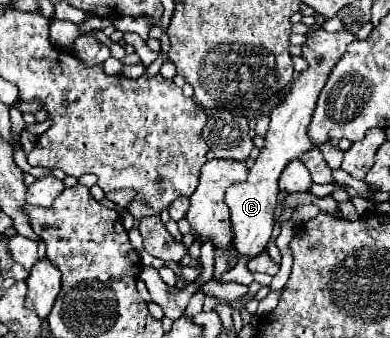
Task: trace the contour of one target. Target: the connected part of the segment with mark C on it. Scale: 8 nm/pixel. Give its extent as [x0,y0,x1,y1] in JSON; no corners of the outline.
[225,27,355,257]

